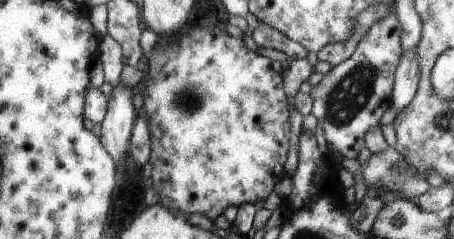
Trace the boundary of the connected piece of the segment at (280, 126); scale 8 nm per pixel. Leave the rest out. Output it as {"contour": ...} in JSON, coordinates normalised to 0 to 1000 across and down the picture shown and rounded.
{"contour":[[[436,96],[416,126],[412,146],[392,155],[388,184],[341,188],[335,213],[335,234],[326,264],[326,297],[322,297],[326,314],[317,331],[322,356],[315,393],[311,393],[317,444],[300,498],[313,477],[328,498],[328,540],[335,565],[333,653],[328,661],[337,699],[333,728],[335,774],[352,812],[350,845],[370,874],[396,879],[410,900],[445,891],[445,900],[454,900],[471,925],[480,900],[496,891],[500,866],[524,866],[542,845],[559,854],[562,841],[575,833],[586,837],[595,803],[604,795],[606,774],[632,736],[632,720],[626,711],[626,682],[630,682],[637,619],[637,406],[623,368],[621,301],[604,297],[599,251],[568,226],[568,218],[551,213],[533,163],[535,151],[520,163],[509,155],[498,134],[498,121],[463,130],[463,121]]]}

